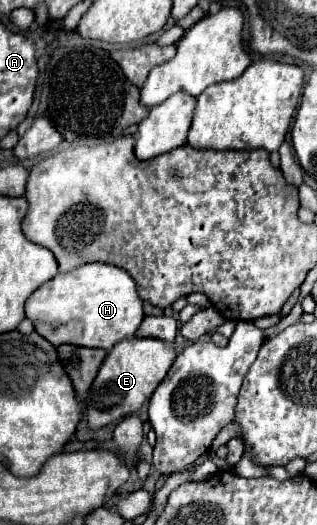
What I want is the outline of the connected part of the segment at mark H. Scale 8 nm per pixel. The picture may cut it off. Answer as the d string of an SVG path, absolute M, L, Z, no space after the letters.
M84 264L70 272L58 272L52 280L42 284L26 300L26 318L32 320L34 330L52 346L74 344L88 348L112 350L120 340L132 338L144 318L142 300L136 292L134 280L118 266Z

